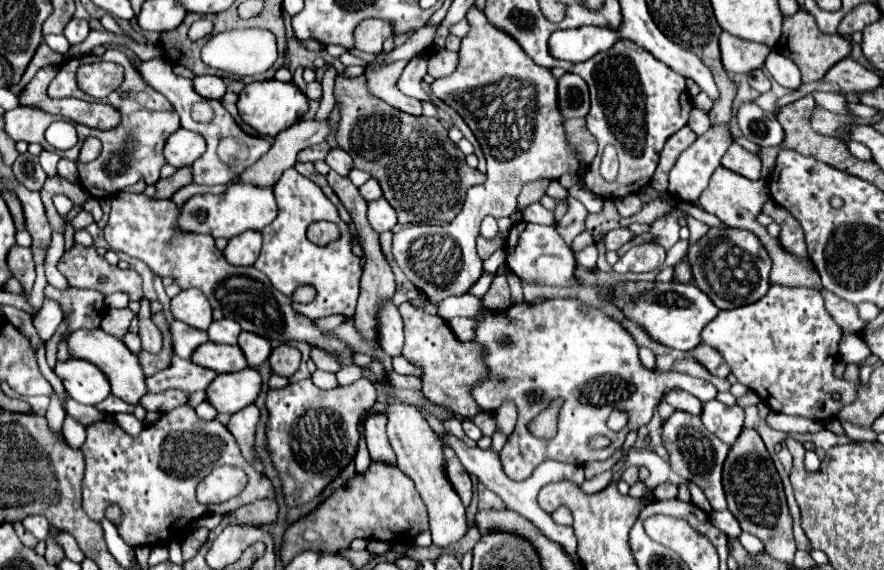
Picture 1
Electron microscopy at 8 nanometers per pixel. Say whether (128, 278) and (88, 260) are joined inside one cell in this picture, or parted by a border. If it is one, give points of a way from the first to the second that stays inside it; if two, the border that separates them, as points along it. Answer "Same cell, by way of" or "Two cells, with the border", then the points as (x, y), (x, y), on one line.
Same cell, by way of (108, 271)

